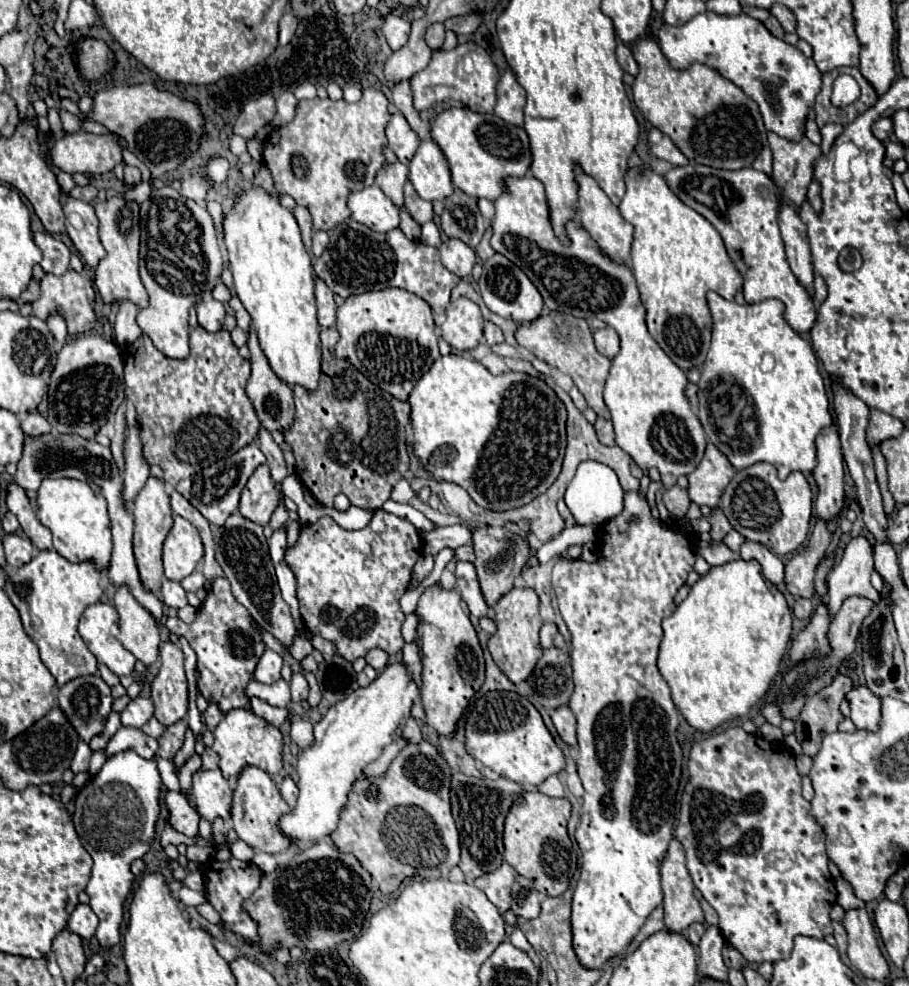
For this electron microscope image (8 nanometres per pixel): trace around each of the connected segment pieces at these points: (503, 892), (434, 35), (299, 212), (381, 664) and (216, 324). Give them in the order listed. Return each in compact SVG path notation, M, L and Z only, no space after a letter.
M503 863L497 871L475 879L473 883L485 891L487 899L497 905L499 913L505 915L511 909L511 883L515 879L515 869L509 863Z
M433 23L431 27L427 27L425 31L425 43L431 47L431 49L439 49L445 41L445 27L443 23Z
M295 207L293 215L295 215L295 219L297 219L299 227L301 227L303 243L305 243L305 247L307 247L307 251L309 251L309 247L311 247L311 233L313 233L313 227L311 227L311 215L309 215L309 211L307 211L305 207Z
M371 649L365 659L367 659L367 663L369 663L377 673L381 673L381 671L387 667L389 655L387 655L387 651L383 651L383 649Z
M205 299L201 303L197 303L197 317L199 317L199 325L207 331L219 331L223 327L223 319L225 319L225 307L221 301L215 299Z

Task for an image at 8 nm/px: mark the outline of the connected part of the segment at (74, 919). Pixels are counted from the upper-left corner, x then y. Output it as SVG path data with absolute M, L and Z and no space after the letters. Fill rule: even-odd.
M77 905L77 909L69 917L69 931L77 933L81 939L91 939L97 929L97 915L89 905Z

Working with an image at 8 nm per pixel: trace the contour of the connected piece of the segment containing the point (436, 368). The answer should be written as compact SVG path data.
M461 355L439 357L419 379L409 395L411 427L415 433L415 455L421 457L429 475L461 485L471 499L493 511L507 511L533 501L545 493L561 473L565 455L565 405L555 391L539 377L505 371L491 375L475 359Z

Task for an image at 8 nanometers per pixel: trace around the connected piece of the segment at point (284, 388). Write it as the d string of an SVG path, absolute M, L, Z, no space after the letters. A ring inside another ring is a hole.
M255 331L249 333L247 345L249 345L249 351L251 351L251 359L249 359L251 361L251 377L247 381L247 397L253 401L253 407L257 411L257 417L259 417L259 421L261 421L261 425L265 429L269 429L269 431L273 431L273 429L285 431L285 427L291 427L293 415L295 415L293 389L273 373L267 357L265 357L265 353L259 347L257 333Z

